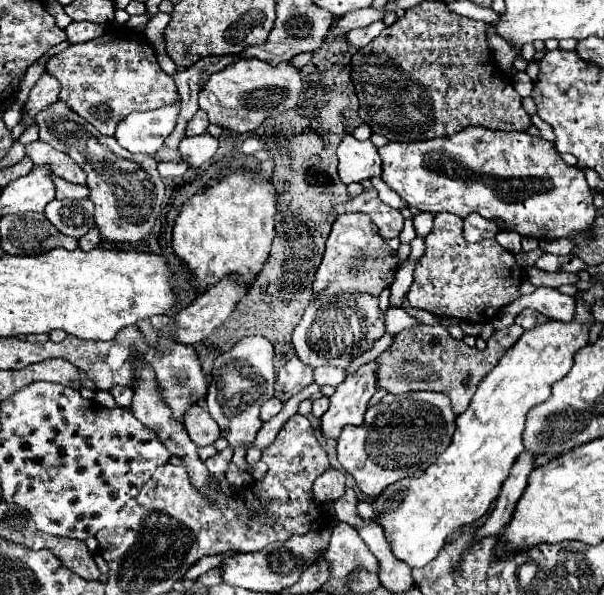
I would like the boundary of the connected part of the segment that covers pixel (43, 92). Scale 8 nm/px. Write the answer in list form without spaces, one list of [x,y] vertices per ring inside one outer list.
[[[50,75],[40,77],[40,81],[32,87],[26,105],[22,107],[22,115],[26,115],[26,119],[28,119],[28,121],[22,121],[24,127],[34,125],[36,113],[40,113],[42,109],[46,109],[48,105],[58,101],[58,93],[60,93],[58,87],[60,87],[60,83],[56,83],[56,79],[52,79]]]

